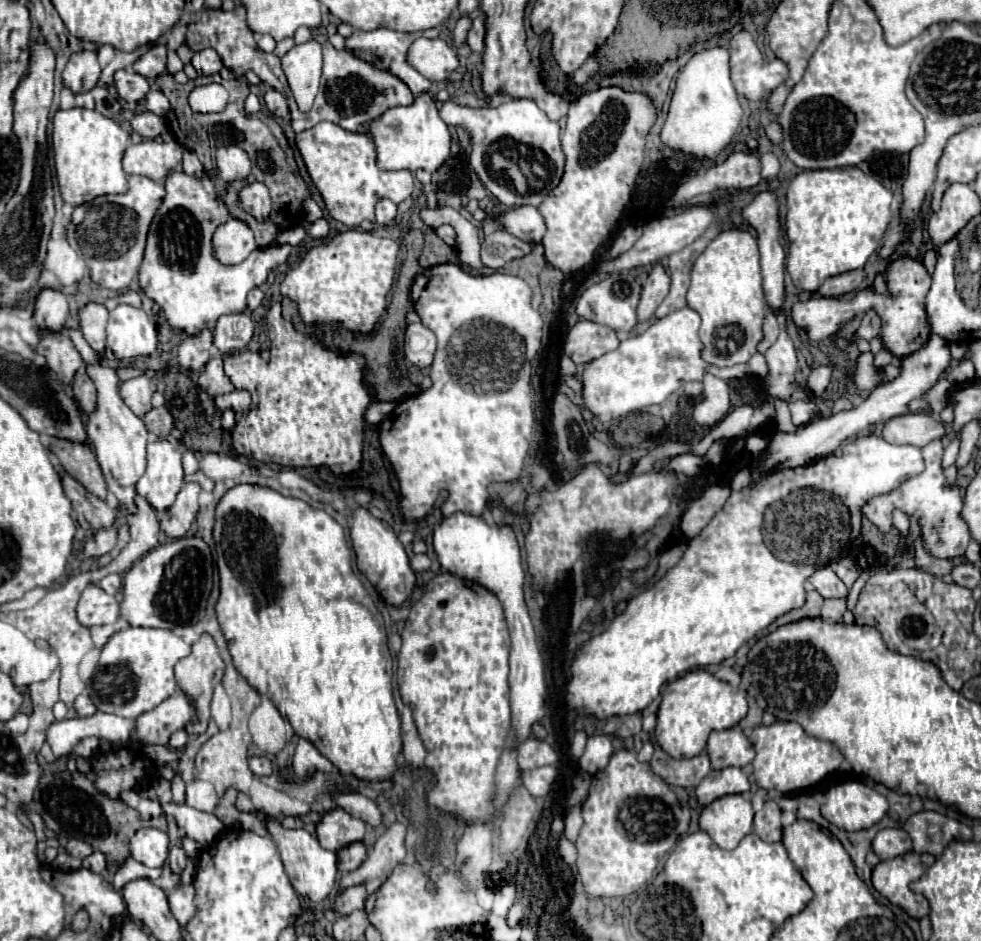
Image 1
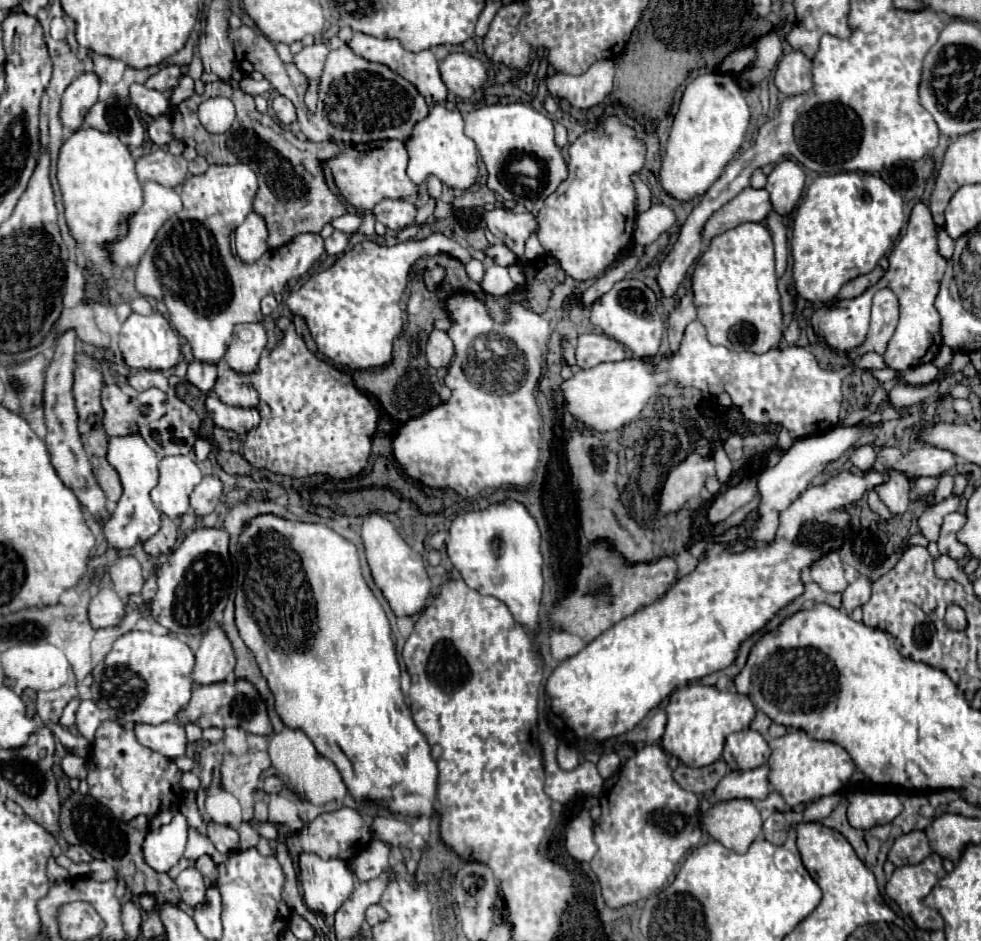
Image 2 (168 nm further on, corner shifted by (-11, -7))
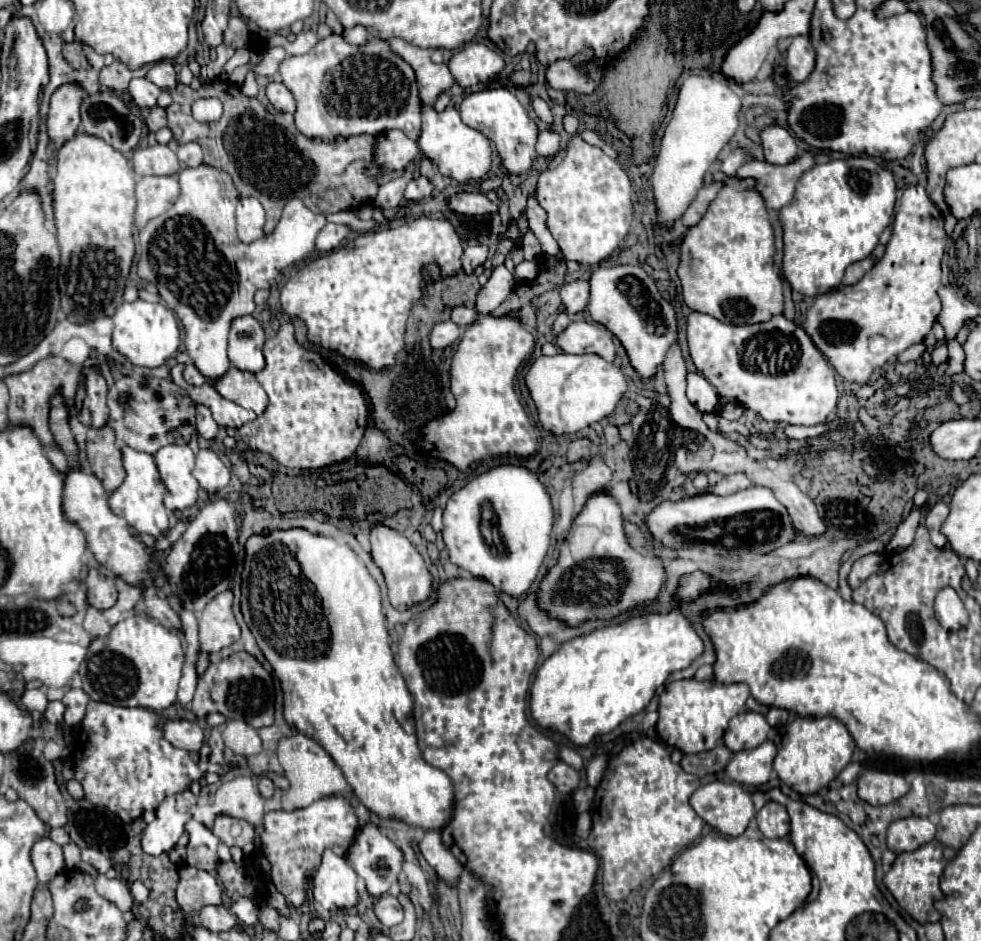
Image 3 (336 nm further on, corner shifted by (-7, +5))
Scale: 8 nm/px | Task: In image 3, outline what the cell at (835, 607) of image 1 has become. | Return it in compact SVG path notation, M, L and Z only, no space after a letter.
M877 552L857 558L853 562L853 568L851 568L851 574L849 574L849 586L857 588L863 580L867 580L873 572L877 572L879 566L881 566L881 554L877 554Z

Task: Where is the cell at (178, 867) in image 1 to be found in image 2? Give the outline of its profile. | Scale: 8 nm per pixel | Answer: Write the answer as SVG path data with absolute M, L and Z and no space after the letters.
M185 868L179 876L177 876L177 886L181 892L181 900L189 906L197 906L205 900L205 884L203 884L203 876L199 874L197 868Z

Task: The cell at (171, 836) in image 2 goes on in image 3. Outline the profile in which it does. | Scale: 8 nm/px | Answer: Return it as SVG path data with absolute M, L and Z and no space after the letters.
M179 792L175 796L167 796L157 810L155 820L147 824L143 832L141 846L151 856L161 856L169 852L179 836L185 832L185 822L191 818L191 808L195 804L195 796L191 792Z

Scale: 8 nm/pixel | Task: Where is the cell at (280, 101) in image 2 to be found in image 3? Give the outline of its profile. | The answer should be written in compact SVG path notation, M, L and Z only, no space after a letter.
M281 82L267 84L267 98L275 106L275 110L279 110L279 112L291 112L293 114L297 108L291 90Z

